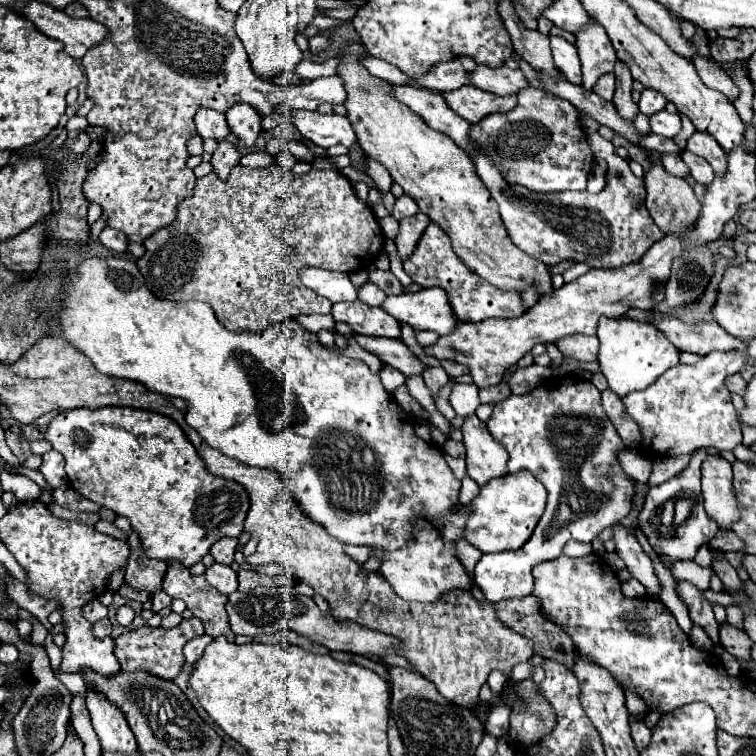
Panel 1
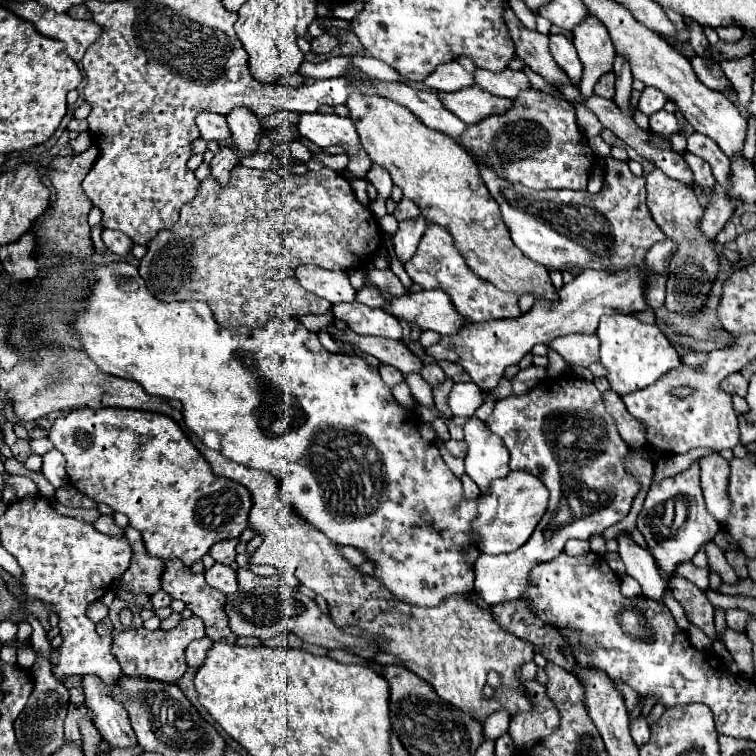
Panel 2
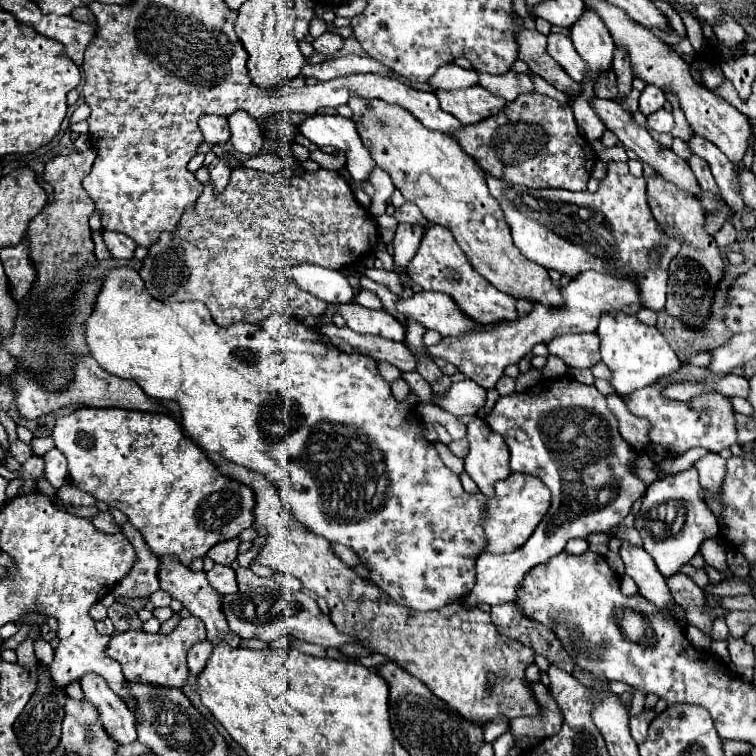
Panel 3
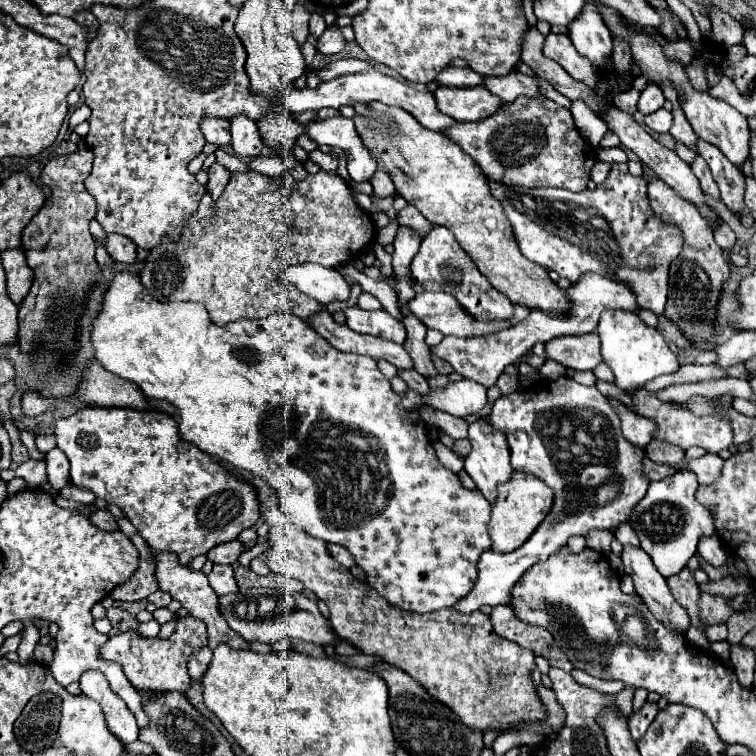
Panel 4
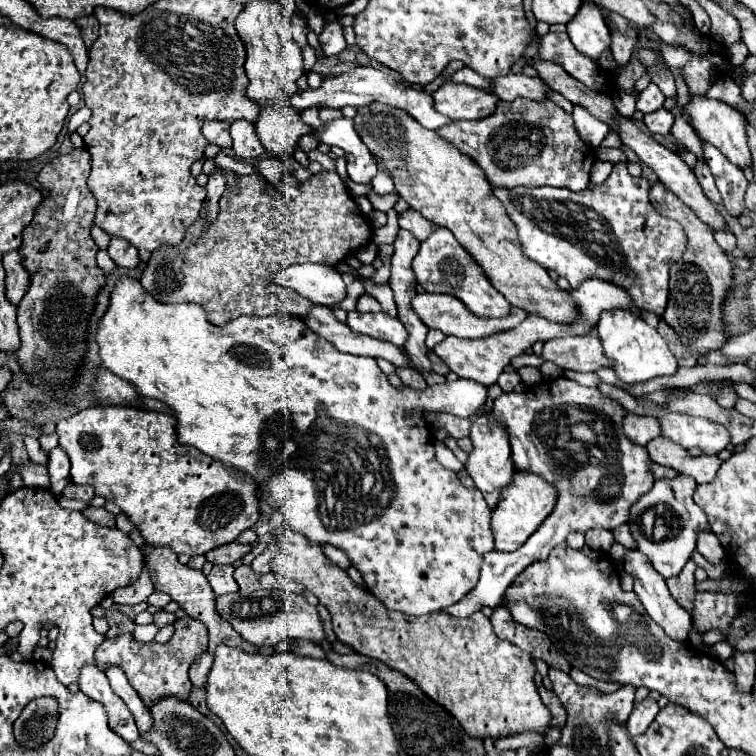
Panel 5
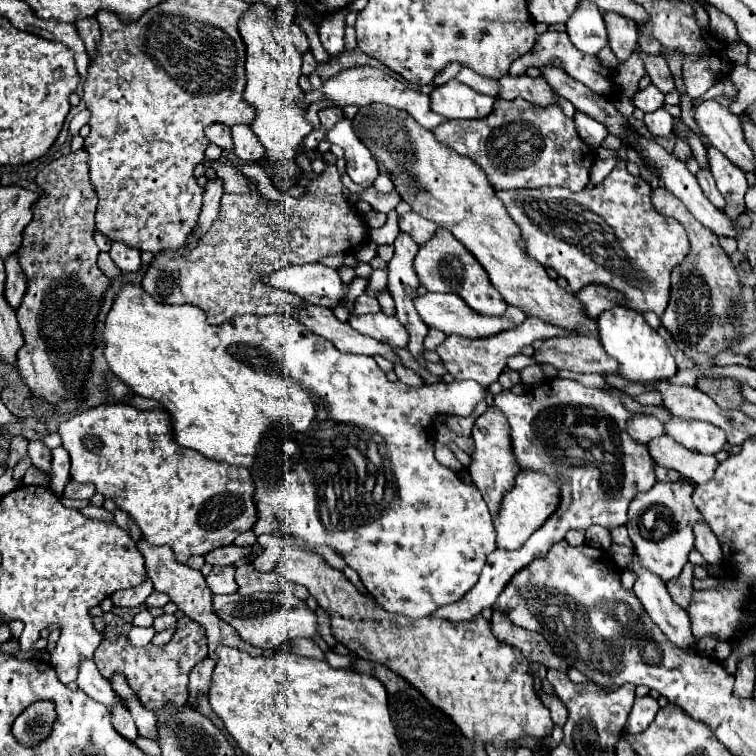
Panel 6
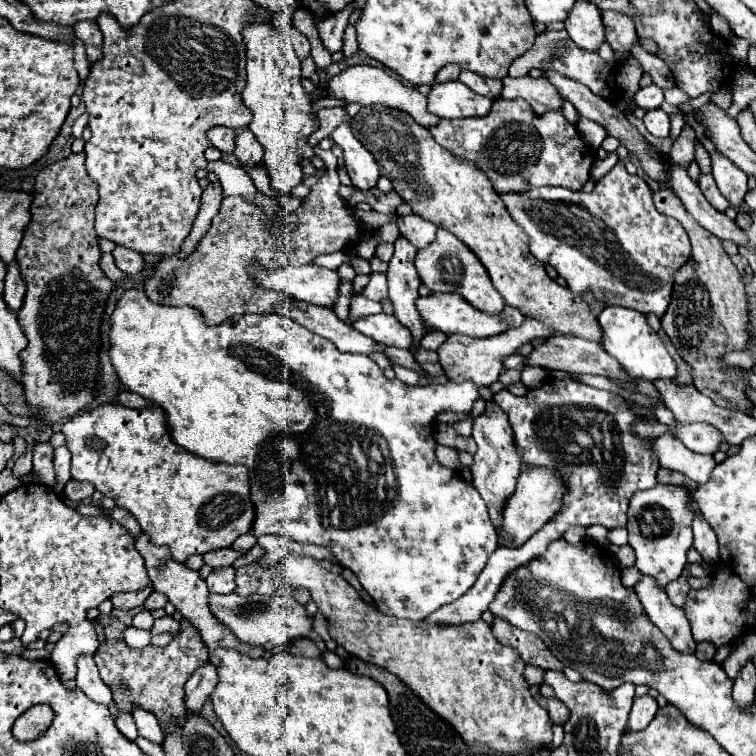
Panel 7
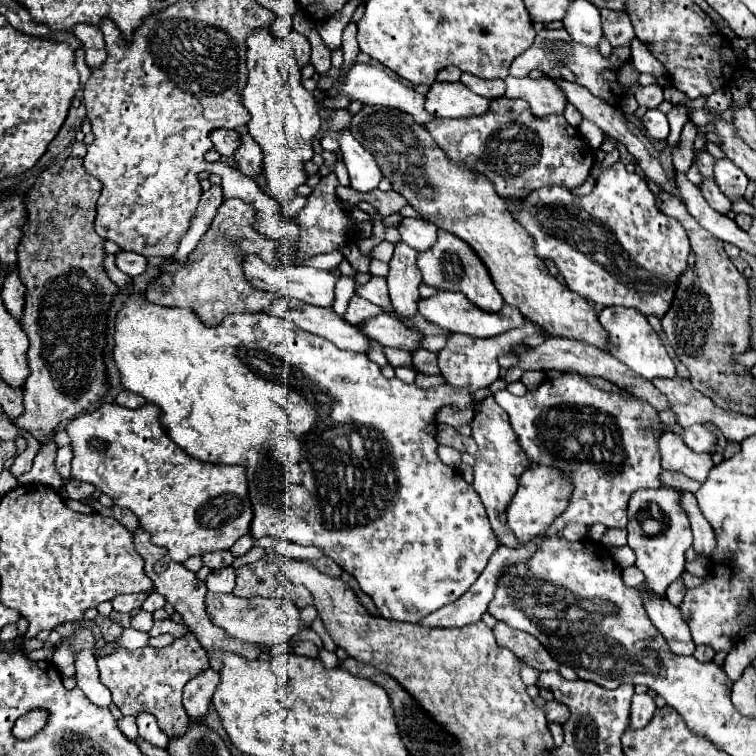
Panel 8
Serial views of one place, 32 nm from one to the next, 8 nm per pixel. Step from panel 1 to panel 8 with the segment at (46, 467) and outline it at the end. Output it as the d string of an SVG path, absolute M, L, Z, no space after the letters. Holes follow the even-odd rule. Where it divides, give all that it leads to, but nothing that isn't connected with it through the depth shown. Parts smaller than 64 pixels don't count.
M64 446L64 448L58 448L58 456L56 456L56 470L60 472L62 478L68 478L70 476L70 462L72 462L74 454L72 454L72 448L70 446Z

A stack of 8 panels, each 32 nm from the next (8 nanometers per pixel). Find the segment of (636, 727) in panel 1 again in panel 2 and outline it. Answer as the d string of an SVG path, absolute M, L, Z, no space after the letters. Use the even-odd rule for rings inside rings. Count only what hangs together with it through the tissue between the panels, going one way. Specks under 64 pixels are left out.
M640 714L638 718L634 718L630 722L630 732L632 732L632 738L638 746L646 744L648 738L650 738L650 730L648 730L648 716L646 714Z

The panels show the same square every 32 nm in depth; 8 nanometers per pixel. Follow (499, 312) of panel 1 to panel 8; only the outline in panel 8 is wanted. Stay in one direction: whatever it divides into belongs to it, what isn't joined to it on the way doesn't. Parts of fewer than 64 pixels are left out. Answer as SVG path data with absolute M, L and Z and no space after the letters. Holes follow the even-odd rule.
M438 230L436 244L430 250L418 254L418 268L428 286L436 286L438 290L462 292L470 302L474 302L482 310L498 312L504 304L504 300L502 300L500 292L496 290L496 286L492 284L492 278L490 278L484 262L480 260L480 256L464 240L460 240L458 236L454 236L446 230Z

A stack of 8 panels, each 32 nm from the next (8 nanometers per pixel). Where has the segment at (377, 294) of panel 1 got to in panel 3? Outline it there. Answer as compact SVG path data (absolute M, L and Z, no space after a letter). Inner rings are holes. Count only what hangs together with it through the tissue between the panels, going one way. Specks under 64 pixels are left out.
M362 290L362 292L358 294L356 302L358 302L360 306L364 306L364 308L370 308L370 310L382 308L382 302L378 300L378 296L374 296L374 294L372 294L372 292L368 292L368 290Z

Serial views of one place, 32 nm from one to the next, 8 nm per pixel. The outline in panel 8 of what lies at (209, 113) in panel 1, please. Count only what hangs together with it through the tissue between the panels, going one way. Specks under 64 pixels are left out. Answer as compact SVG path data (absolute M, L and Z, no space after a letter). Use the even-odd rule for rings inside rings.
M214 130L210 134L210 140L214 142L214 150L220 154L220 156L234 156L234 150L238 150L240 146L240 134L236 130Z

